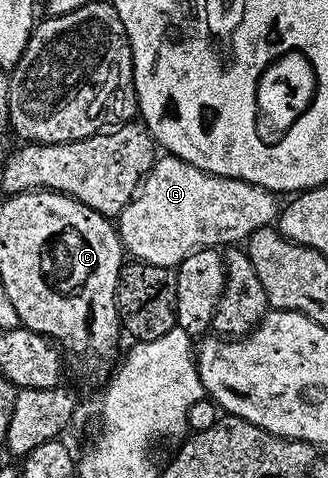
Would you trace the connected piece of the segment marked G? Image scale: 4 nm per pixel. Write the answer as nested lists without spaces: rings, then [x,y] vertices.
[[[167,153],[156,158],[129,205],[125,205],[125,209],[117,216],[119,240],[123,243],[124,252],[132,260],[175,269],[182,259],[194,251],[201,251],[204,247],[218,248],[219,243],[235,245],[246,240],[257,229],[272,226],[281,210],[281,203],[275,199],[278,198],[274,191],[267,191],[264,187],[240,179],[210,175],[208,171],[197,169]]]

